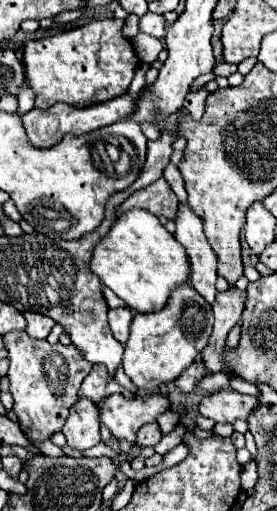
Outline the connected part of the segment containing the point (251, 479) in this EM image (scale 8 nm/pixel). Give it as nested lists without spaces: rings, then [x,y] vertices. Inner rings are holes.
[[[251,461],[242,467],[240,474],[241,487],[247,491],[249,488],[253,488],[258,480],[257,465],[254,461]]]

